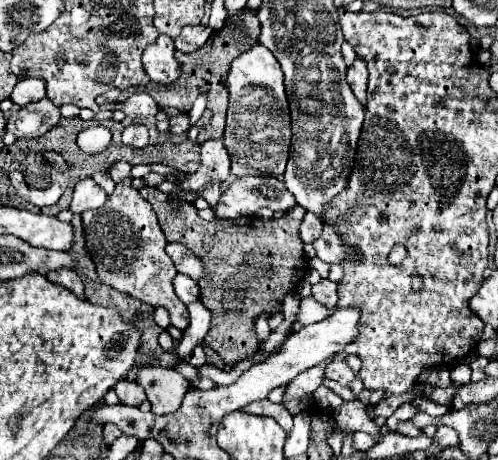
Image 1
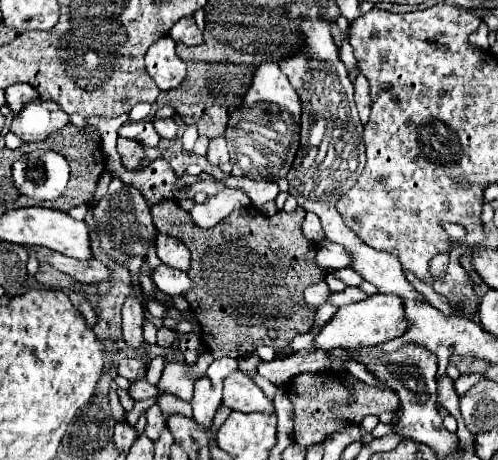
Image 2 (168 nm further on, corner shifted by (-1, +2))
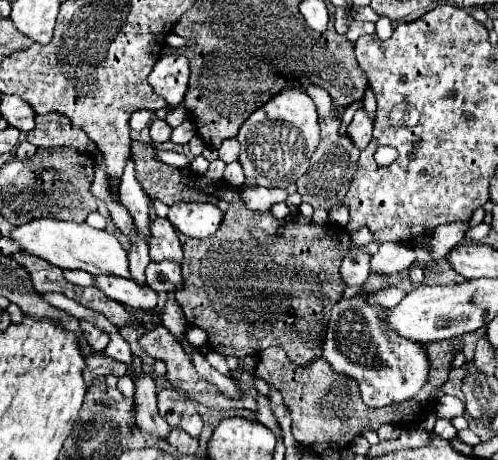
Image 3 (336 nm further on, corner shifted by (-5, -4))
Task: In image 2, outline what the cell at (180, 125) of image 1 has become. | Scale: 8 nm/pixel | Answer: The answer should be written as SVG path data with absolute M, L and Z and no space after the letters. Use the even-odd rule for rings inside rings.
M155 119L153 121L155 131L163 137L163 139L173 139L177 133L177 123L175 119Z

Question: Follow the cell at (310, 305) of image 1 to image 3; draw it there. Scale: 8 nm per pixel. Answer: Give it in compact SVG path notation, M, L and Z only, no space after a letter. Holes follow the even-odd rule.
M387 287L385 291L381 289L381 291L377 291L375 295L371 293L369 295L371 299L369 299L369 303L373 303L373 305L381 305L381 307L395 307L403 297L405 297L405 291L401 289L401 287Z

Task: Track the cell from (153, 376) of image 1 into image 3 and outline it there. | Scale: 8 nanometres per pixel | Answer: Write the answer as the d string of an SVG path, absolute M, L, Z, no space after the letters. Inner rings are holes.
M93 353L87 357L87 367L85 367L85 383L87 387L91 385L91 381L95 377L101 377L101 375L109 375L113 373L115 377L123 377L129 373L129 367L125 363L119 363L117 359L109 357L107 353Z

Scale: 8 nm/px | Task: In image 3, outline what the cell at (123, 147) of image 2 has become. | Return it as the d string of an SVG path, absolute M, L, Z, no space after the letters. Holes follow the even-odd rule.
M141 141L131 143L131 157L135 163L137 181L141 183L143 191L151 199L157 199L167 205L179 201L209 201L209 203L217 203L225 211L225 219L219 227L219 241L217 237L179 239L185 251L185 261L183 261L183 289L175 291L175 299L181 305L187 323L207 331L209 337L207 343L211 345L211 349L225 357L257 355L259 351L275 345L285 349L285 353L299 365L317 359L331 309L341 299L345 287L339 275L339 267L343 257L349 253L349 245L351 245L351 237L347 235L347 231L339 225L333 227L331 225L323 227L315 223L291 225L285 221L277 221L269 211L253 213L245 207L237 187L225 183L211 183L201 175L191 175L189 179L181 179L179 169L157 161L153 147Z

